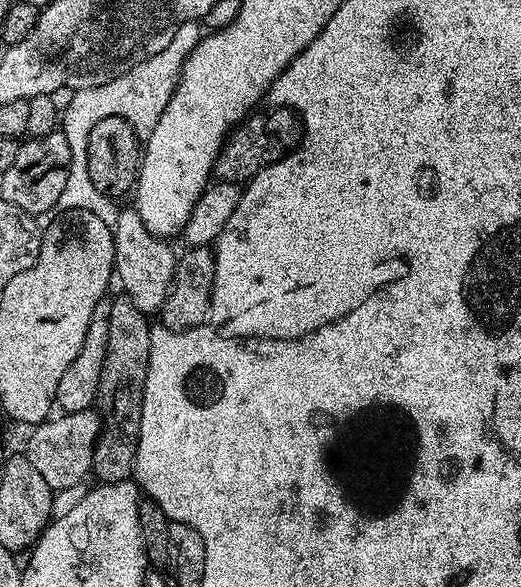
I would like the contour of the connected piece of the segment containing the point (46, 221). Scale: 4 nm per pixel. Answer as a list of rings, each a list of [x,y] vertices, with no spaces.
[[[185,22],[174,30],[172,44],[164,48],[164,52],[156,52],[148,60],[136,64],[128,72],[124,72],[116,80],[108,84],[100,84],[96,88],[84,88],[73,91],[69,95],[70,103],[64,106],[60,114],[60,129],[62,135],[68,140],[70,149],[70,164],[67,183],[64,184],[63,192],[56,200],[56,204],[46,212],[35,215],[35,222],[39,229],[45,230],[50,227],[56,219],[73,210],[92,212],[94,216],[104,221],[104,224],[114,226],[116,216],[119,212],[119,205],[110,199],[94,184],[88,174],[87,168],[87,142],[90,139],[92,128],[102,118],[116,116],[123,118],[133,130],[148,132],[156,128],[156,120],[164,112],[168,100],[174,91],[174,83],[178,80],[178,74],[182,70],[184,60],[192,52],[192,48],[198,43],[200,37],[198,22]]]

